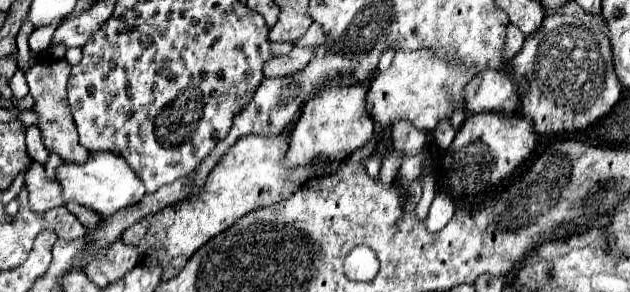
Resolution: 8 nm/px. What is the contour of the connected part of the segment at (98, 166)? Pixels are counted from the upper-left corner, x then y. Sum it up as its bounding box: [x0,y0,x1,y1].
[56,152,144,218]

